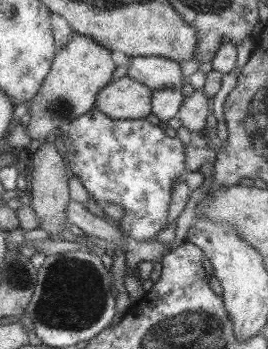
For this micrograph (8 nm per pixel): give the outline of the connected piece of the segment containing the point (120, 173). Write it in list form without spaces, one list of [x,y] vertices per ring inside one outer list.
[[[93,107],[70,123],[68,139],[61,151],[65,155],[70,174],[81,181],[102,209],[109,202],[124,210],[119,229],[137,241],[157,239],[157,232],[167,229],[169,204],[176,181],[186,174],[185,144],[179,138],[171,138],[165,130],[146,118],[136,120],[111,119],[99,108]]]

